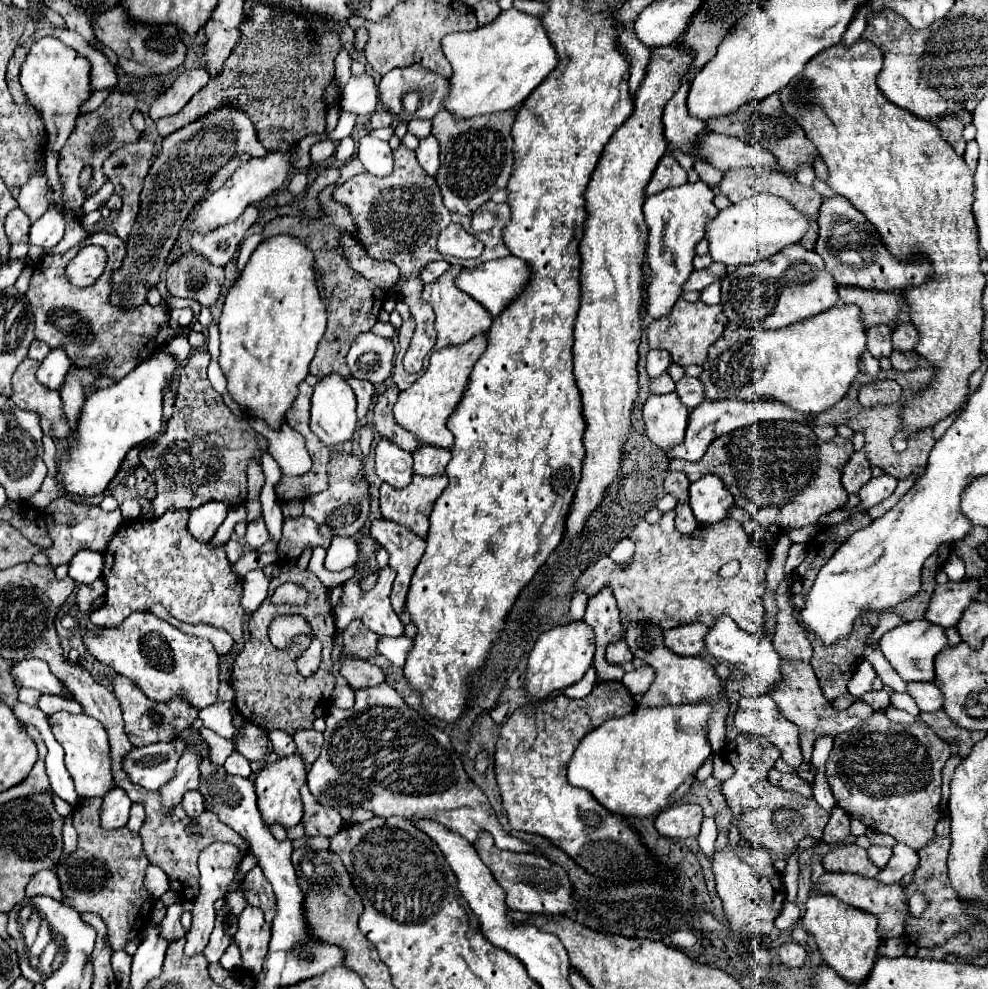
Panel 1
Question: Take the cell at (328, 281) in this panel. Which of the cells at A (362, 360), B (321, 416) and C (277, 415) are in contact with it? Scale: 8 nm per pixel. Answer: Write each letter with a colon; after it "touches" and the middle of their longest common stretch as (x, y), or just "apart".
A: touches (349, 350)
B: touches (332, 373)
C: touches (318, 285)

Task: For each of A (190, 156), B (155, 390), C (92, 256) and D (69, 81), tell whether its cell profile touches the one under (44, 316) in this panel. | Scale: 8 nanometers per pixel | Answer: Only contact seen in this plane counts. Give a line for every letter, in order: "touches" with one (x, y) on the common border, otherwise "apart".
A: touches (109, 286)
B: touches (139, 364)
C: touches (76, 254)
D: touches (69, 248)

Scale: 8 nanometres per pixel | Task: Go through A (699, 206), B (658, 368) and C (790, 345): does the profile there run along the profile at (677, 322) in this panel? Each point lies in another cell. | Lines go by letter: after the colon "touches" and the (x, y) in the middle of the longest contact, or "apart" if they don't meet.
A: touches (669, 312)
B: touches (666, 350)
C: touches (710, 347)

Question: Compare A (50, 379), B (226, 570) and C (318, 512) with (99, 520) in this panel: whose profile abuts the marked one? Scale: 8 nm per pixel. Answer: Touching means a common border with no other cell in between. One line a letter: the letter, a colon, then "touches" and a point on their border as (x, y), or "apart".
A: apart
B: touches (112, 535)
C: apart

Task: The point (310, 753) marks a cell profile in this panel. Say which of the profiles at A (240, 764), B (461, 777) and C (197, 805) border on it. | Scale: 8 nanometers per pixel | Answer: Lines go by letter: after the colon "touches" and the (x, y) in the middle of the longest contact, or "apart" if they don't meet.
A: apart
B: touches (320, 751)
C: apart

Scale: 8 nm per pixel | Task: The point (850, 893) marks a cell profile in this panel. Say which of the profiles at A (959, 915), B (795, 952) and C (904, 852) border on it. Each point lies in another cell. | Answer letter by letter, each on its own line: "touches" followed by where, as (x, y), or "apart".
A: touches (905, 925)
B: apart
C: touches (886, 882)

